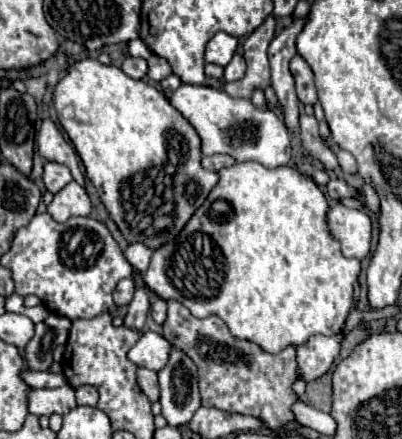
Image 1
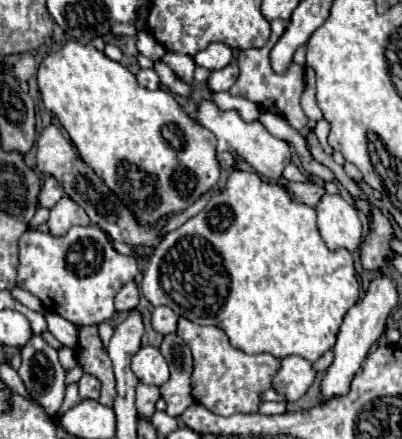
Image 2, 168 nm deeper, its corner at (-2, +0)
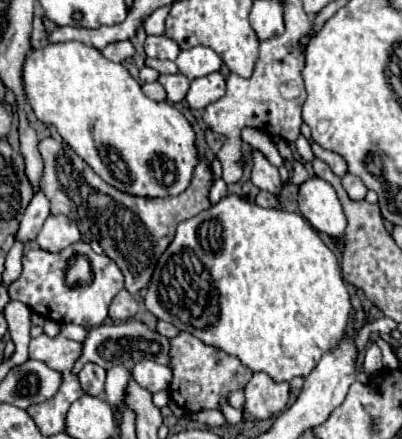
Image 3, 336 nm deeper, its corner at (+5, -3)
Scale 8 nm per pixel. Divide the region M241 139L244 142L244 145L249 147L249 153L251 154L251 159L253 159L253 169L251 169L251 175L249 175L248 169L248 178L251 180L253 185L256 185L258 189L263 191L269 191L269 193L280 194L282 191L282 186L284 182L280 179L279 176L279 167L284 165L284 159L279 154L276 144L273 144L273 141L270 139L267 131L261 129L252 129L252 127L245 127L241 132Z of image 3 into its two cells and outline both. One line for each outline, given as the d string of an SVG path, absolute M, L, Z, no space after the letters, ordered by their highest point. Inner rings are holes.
M245 127L241 132L241 139L244 142L244 145L248 146L249 149L259 150L261 153L267 156L267 159L278 168L284 165L284 159L279 154L276 144L273 144L273 141L270 139L267 131L261 129L252 129L252 127Z
M249 149L248 152L251 154L251 159L253 159L251 175L249 175L248 169L248 178L251 183L260 190L280 194L284 182L280 179L279 168L273 165L261 151Z

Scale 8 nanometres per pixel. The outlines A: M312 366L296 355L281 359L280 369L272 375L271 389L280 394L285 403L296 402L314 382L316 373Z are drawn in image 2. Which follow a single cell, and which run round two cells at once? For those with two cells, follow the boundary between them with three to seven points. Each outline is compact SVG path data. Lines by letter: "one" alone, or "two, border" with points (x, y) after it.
A: one

